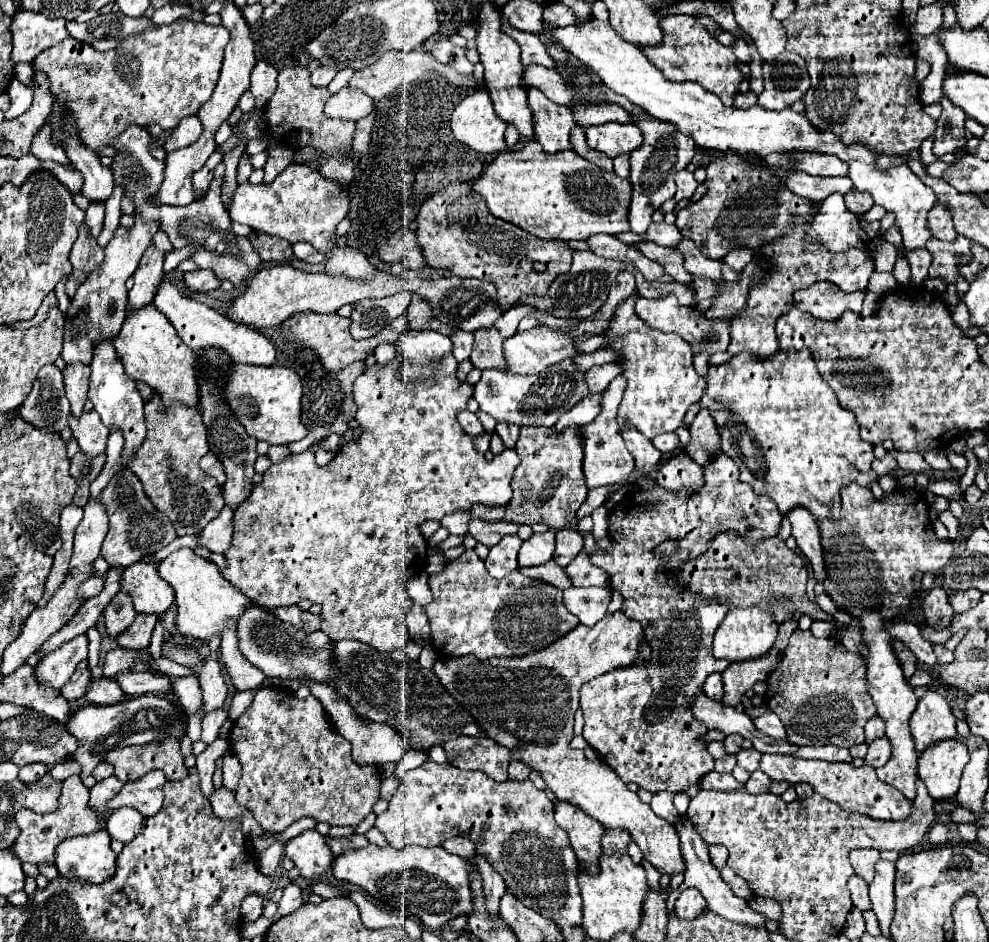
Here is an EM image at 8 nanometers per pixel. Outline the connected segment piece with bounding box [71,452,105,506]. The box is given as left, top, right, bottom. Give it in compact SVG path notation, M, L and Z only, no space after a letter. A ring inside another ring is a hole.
M77 452L71 458L71 476L77 478L77 494L73 498L73 504L85 506L89 502L89 484L95 480L95 476L101 472L105 464L105 454L99 454L95 458L87 458L83 452Z

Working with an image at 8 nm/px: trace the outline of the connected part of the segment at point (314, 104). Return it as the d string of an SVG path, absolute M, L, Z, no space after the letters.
M289 66L283 68L279 72L277 78L277 90L271 96L269 104L265 106L265 120L267 120L267 128L275 128L281 126L283 128L283 136L291 136L293 132L309 132L311 140L307 142L309 148L315 148L317 152L325 154L325 156L333 156L337 152L341 154L353 154L353 132L355 132L355 122L351 120L333 120L327 118L323 112L325 102L331 98L331 92L327 88L317 88L311 84L311 72L307 66Z

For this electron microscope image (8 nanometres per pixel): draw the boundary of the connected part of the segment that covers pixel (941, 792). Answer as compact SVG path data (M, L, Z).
M943 740L939 746L929 748L919 760L919 776L929 796L935 800L951 800L957 794L961 772L967 762L967 748L957 740Z

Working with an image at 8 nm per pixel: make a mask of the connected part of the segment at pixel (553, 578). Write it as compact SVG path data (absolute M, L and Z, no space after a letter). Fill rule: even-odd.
M549 560L547 564L541 564L541 566L531 566L531 568L519 568L519 572L527 578L535 578L535 580L543 580L555 588L561 588L561 590L567 590L571 584L569 584L569 578L565 576L565 570L561 566L557 566L553 560Z

